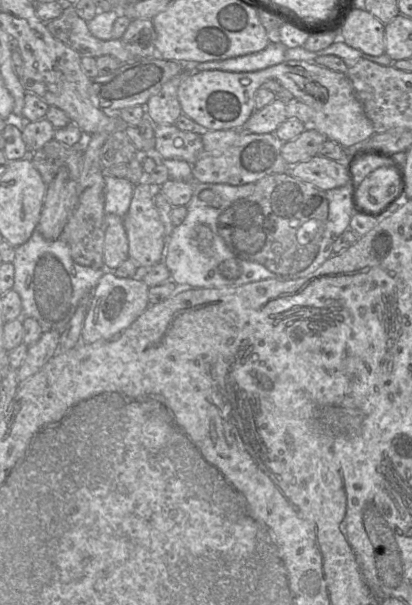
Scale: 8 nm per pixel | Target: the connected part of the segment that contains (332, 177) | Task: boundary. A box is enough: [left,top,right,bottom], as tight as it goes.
[287,155,347,191]

